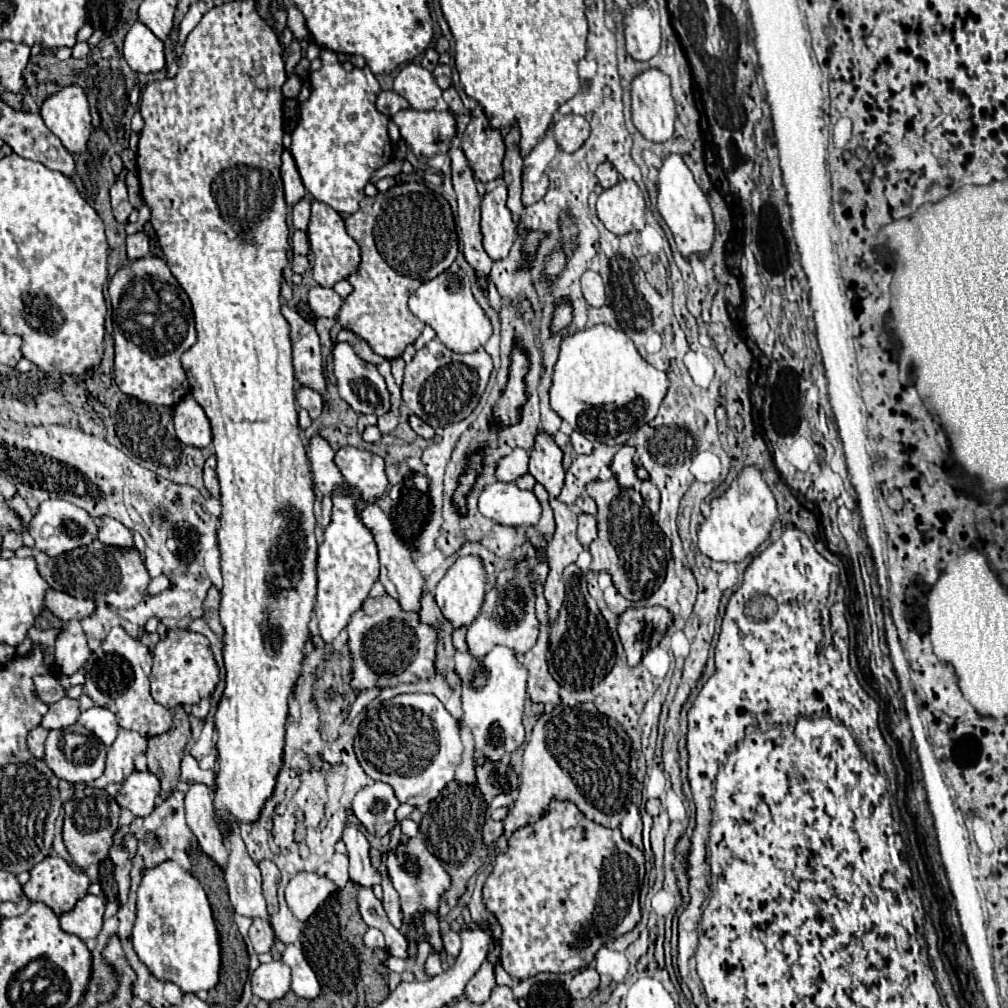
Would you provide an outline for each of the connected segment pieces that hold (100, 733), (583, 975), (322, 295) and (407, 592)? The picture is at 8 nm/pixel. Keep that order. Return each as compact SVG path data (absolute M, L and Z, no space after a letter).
M91 707L87 711L83 711L77 719L83 727L87 727L89 731L93 731L105 745L113 745L119 725L115 715L109 709L103 707Z
M585 967L581 971L577 971L571 979L571 985L568 992L571 993L573 999L585 999L589 997L595 989L599 987L599 973L591 967Z
M317 285L309 291L309 307L317 317L337 317L343 303L345 301L333 289L325 289Z
M359 501L357 503L357 515L363 521L363 525L373 533L373 539L377 543L379 559L381 559L381 577L379 577L379 581L385 585L387 593L399 601L403 611L419 613L421 611L421 597L423 597L423 575L413 565L410 549L403 547L403 543L397 539L392 520L385 517L385 513L379 509L377 503L371 503L371 501Z

